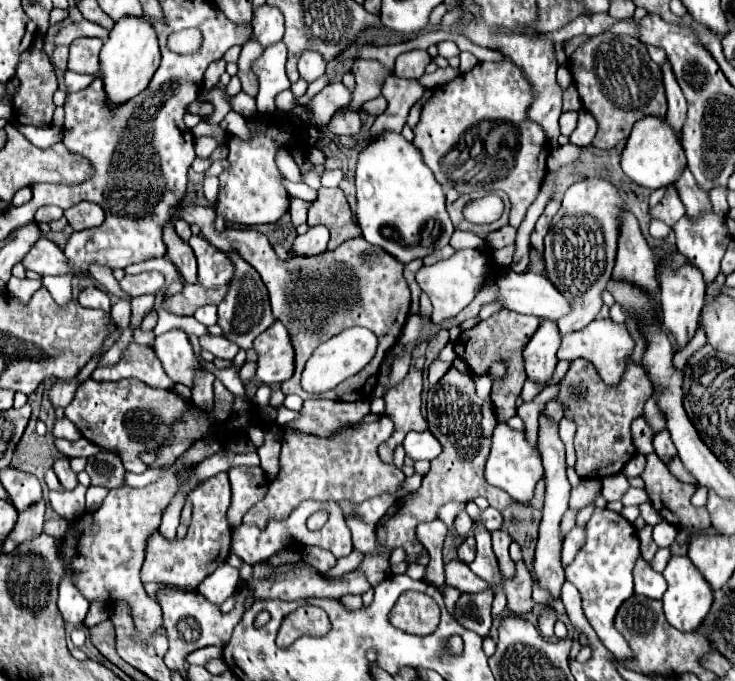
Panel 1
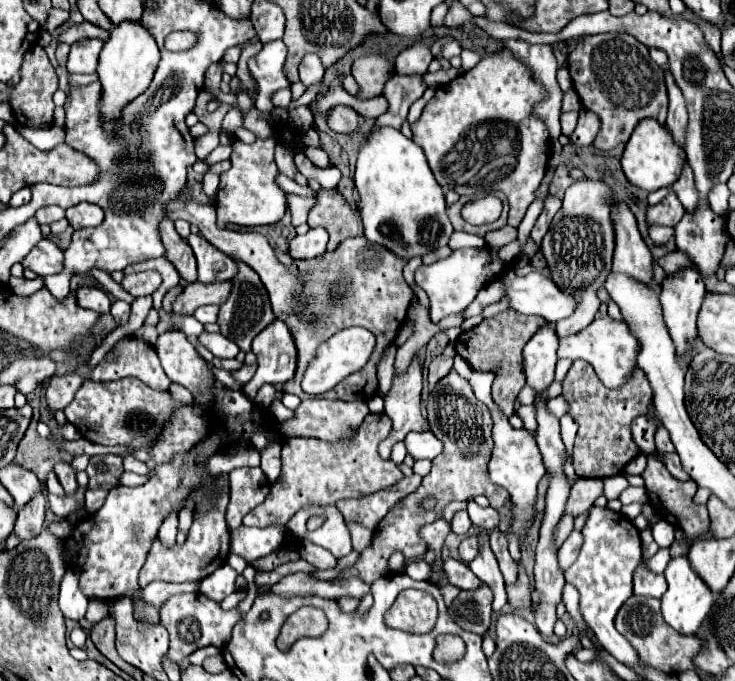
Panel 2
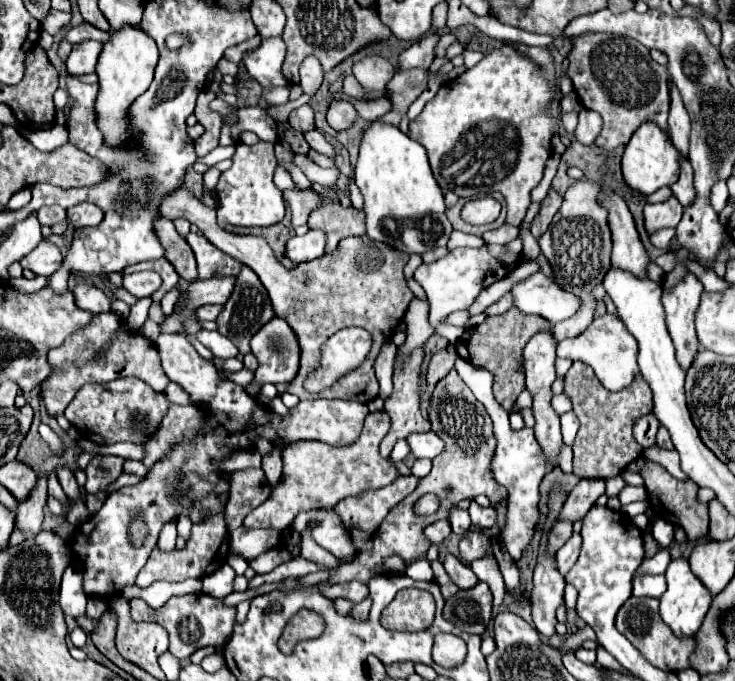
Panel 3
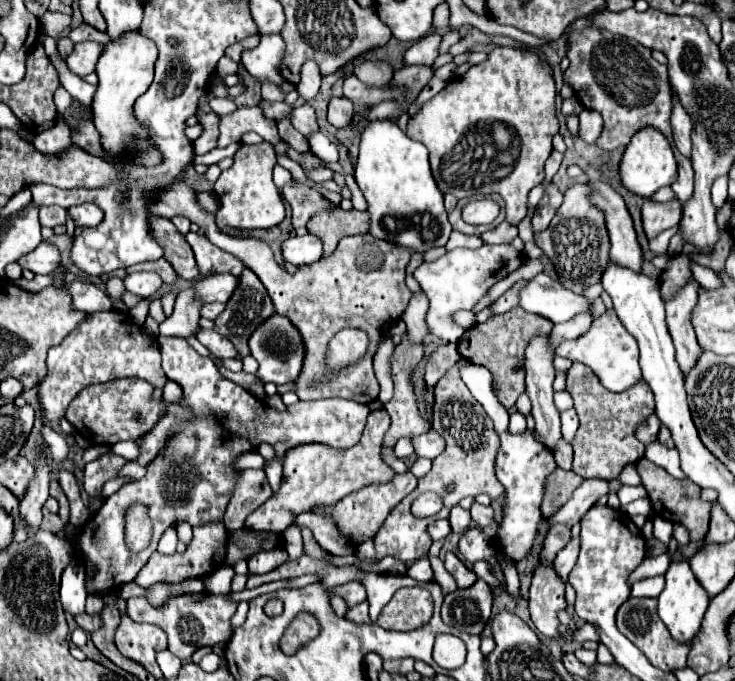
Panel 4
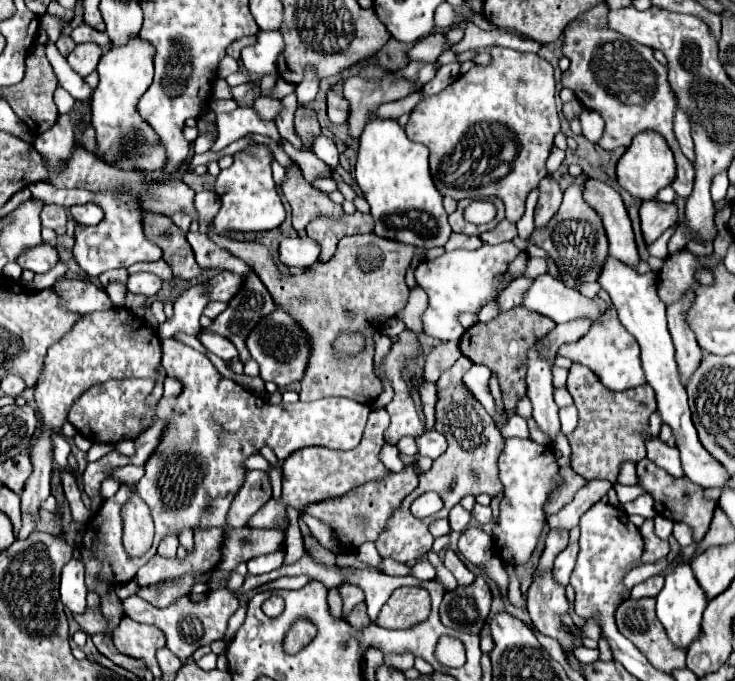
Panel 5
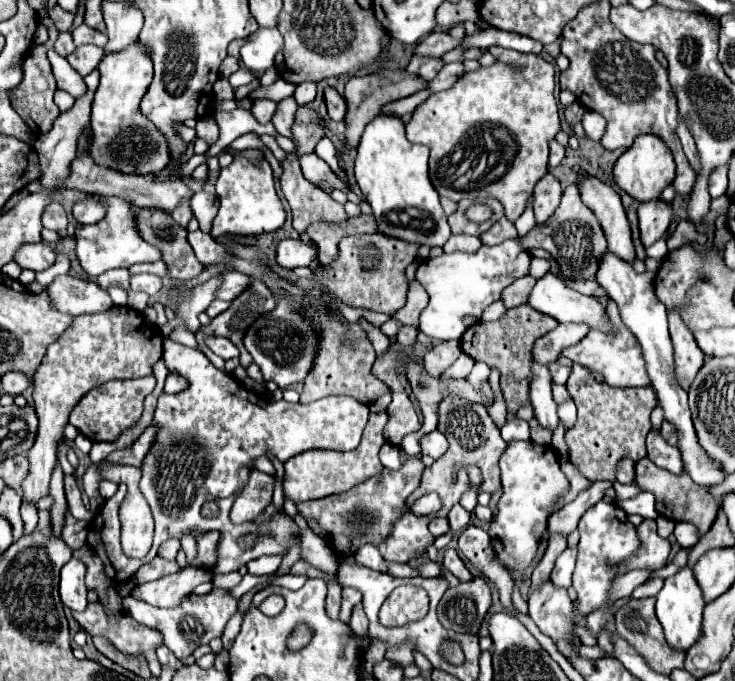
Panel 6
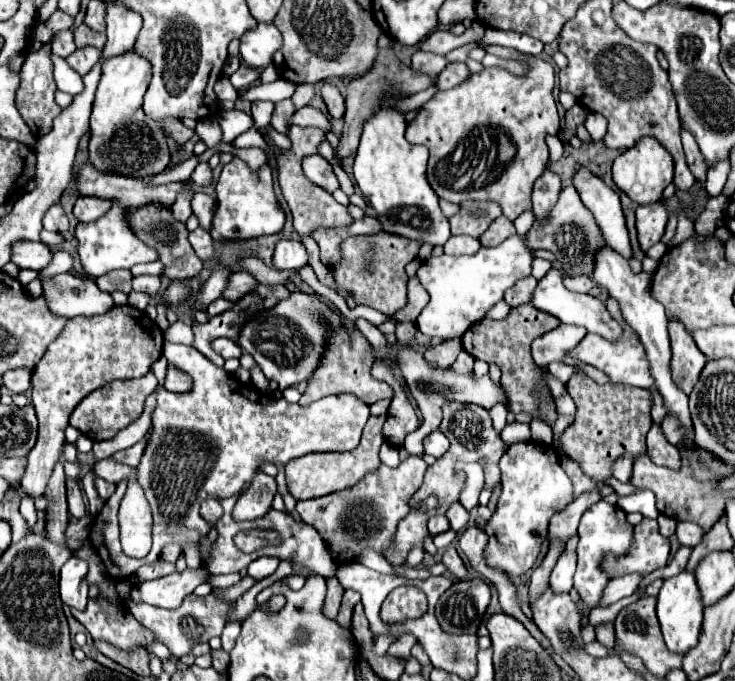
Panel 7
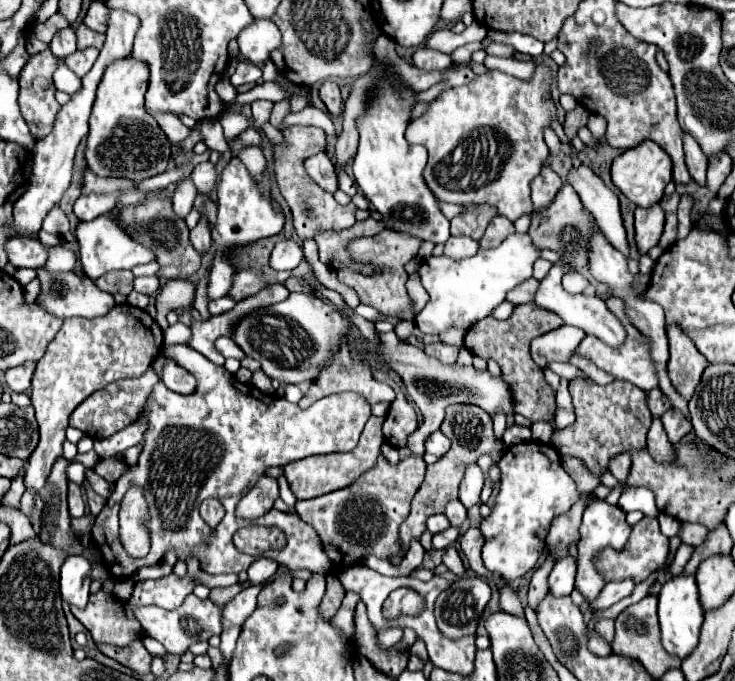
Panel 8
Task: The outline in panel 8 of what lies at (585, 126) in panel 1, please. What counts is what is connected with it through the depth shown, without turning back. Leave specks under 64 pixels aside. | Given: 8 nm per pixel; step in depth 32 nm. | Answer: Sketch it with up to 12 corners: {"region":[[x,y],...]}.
{"region":[[590,114],[588,128],[596,138],[606,132],[606,120],[598,114]]}

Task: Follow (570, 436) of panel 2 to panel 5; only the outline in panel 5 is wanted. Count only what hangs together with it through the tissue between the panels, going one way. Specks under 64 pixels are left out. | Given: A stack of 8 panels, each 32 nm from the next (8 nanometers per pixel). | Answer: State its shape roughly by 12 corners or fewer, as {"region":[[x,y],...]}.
{"region":[[576,406],[560,408],[562,432],[566,436],[576,428]]}

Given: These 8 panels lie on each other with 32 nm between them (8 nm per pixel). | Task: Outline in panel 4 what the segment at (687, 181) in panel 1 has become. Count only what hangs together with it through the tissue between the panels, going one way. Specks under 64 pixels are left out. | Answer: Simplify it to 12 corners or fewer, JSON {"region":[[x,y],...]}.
{"region":[[588,26],[566,36],[564,82],[604,118],[596,144],[640,128],[672,144],[680,202],[690,160],[672,140],[672,88],[650,48]]}

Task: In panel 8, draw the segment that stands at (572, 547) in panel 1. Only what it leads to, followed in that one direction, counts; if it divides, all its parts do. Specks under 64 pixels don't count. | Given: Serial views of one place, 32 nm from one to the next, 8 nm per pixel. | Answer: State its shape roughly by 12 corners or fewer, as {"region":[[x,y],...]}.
{"region":[[572,556],[558,560],[548,576],[552,596],[570,596],[576,564]]}

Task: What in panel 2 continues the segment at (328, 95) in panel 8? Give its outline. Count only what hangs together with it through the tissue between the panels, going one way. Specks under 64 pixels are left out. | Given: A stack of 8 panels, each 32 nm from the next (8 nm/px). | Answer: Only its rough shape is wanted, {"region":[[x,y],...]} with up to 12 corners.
{"region":[[338,104],[328,112],[334,132],[358,128],[358,114],[352,106]]}

